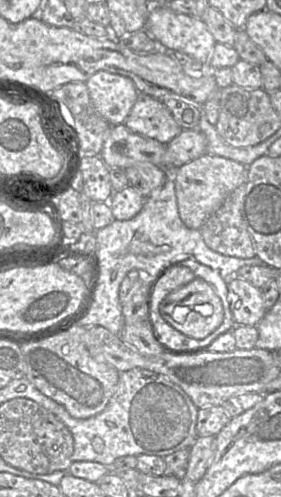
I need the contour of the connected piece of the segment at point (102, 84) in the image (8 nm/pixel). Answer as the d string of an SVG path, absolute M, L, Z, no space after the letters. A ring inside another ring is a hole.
M98 71L85 84L98 114L112 126L124 124L139 95L134 82L123 75Z

